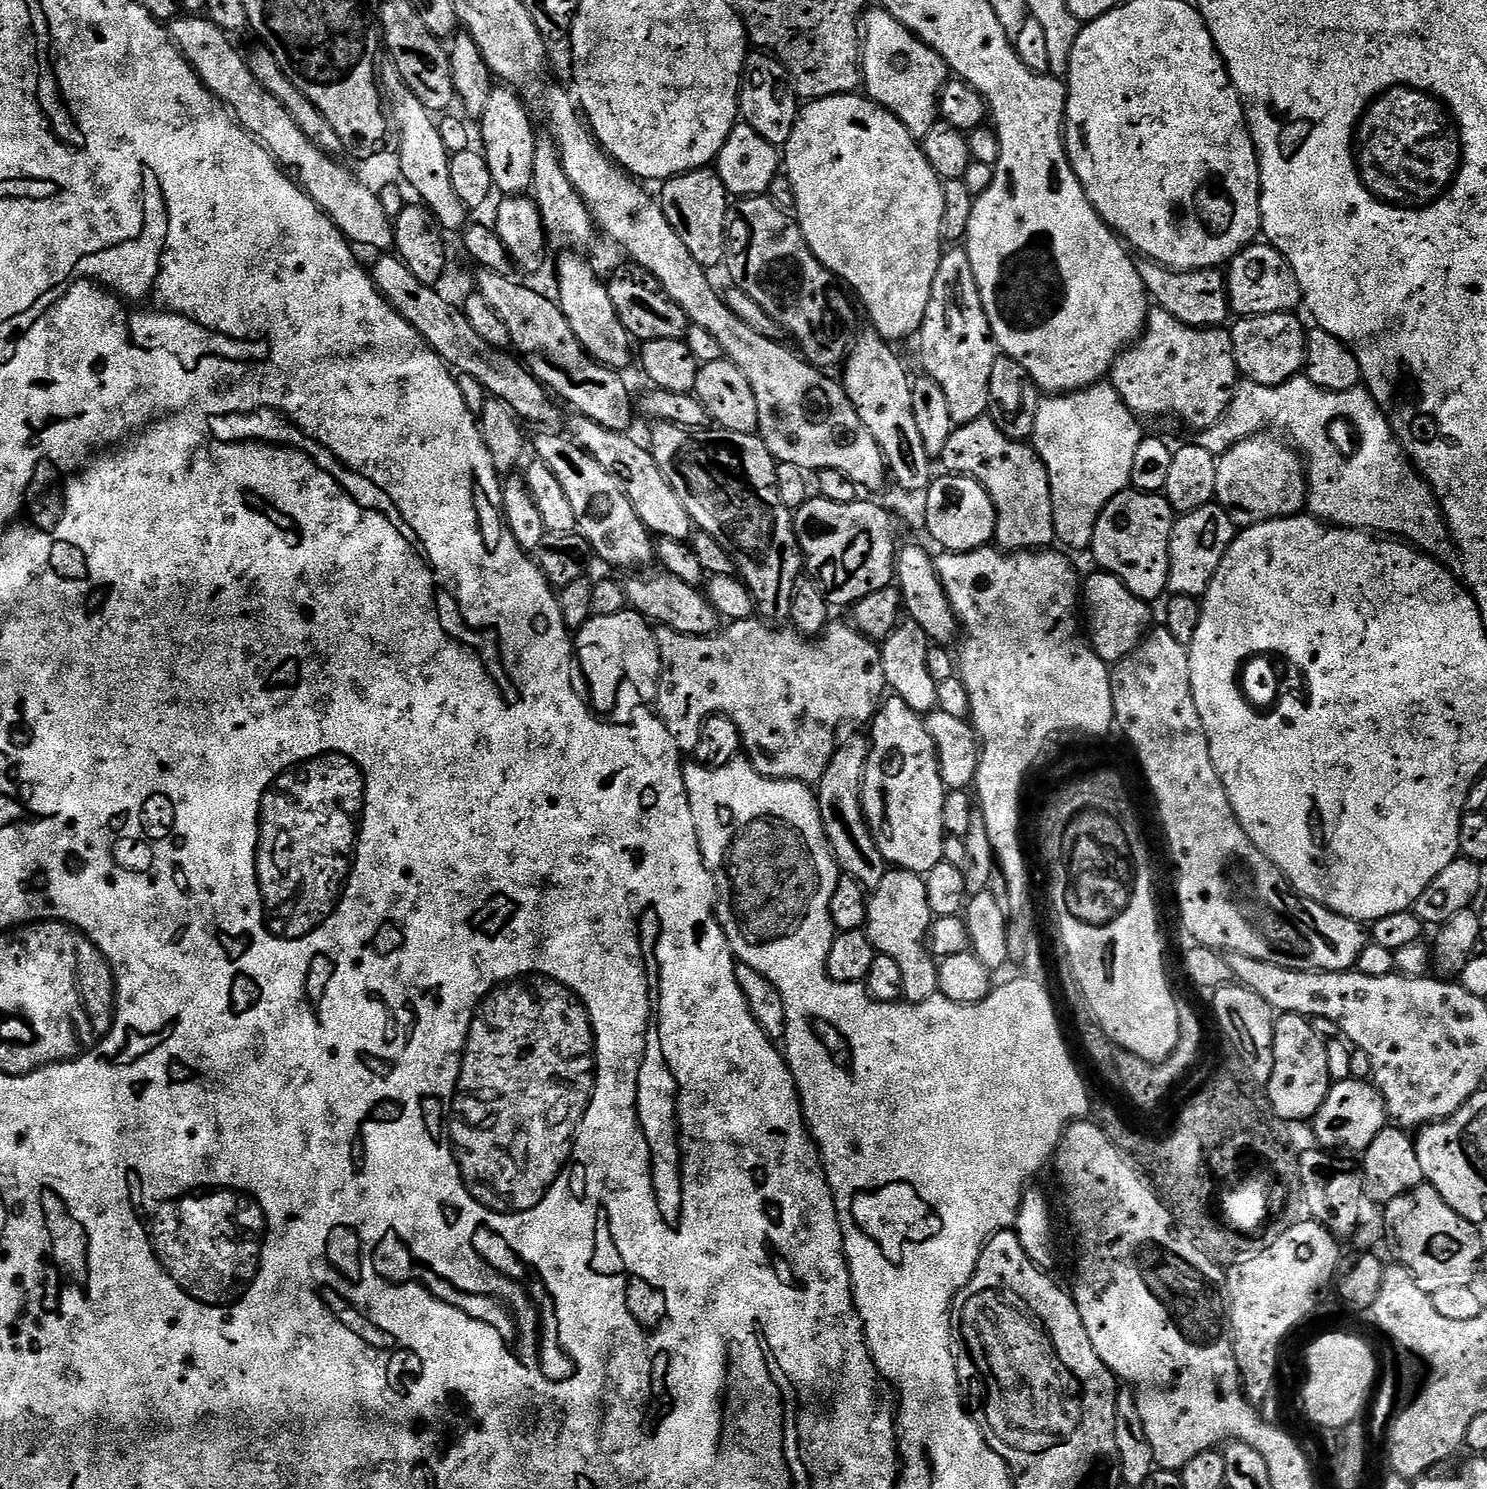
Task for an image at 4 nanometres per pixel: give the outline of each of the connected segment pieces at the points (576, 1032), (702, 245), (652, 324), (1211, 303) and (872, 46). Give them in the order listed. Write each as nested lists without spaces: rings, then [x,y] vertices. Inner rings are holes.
[[[516,972],[516,976],[504,976],[504,980],[496,980],[496,984],[488,984],[480,996],[476,996],[476,1004],[472,1004],[472,1016],[468,1016],[468,1032],[464,1032],[464,1044],[460,1044],[460,1060],[456,1060],[456,1080],[452,1080],[452,1092],[448,1092],[448,1104],[444,1104],[444,1116],[440,1116],[440,1132],[444,1132],[444,1144],[448,1144],[448,1156],[452,1156],[452,1168],[456,1168],[456,1180],[460,1180],[460,1188],[468,1192],[468,1200],[472,1204],[480,1204],[484,1212],[492,1212],[492,1216],[528,1216],[528,1212],[536,1212],[544,1200],[554,1191],[556,1183],[574,1166],[576,1146],[580,1144],[580,1131],[588,1118],[587,1111],[592,1109],[598,1090],[598,1029],[596,1016],[588,1008],[588,1000],[580,996],[577,988],[572,988],[571,982],[559,980],[553,972]]]
[[[711,167],[696,168],[692,172],[684,172],[681,176],[672,176],[663,181],[658,199],[670,226],[674,226],[674,234],[682,238],[686,250],[694,254],[694,262],[698,262],[705,270],[712,270],[715,264],[723,265],[728,250],[728,210],[730,197],[722,178]]]
[[[624,262],[621,268],[612,272],[612,277],[607,277],[608,293],[610,302],[614,302],[614,310],[622,322],[622,326],[628,331],[633,341],[643,342],[646,340],[684,340],[687,337],[690,321],[687,314],[666,294],[662,282],[650,274],[650,270],[643,268],[641,264]]]
[[[1147,258],[1137,259],[1136,269],[1149,297],[1162,310],[1174,314],[1178,322],[1186,322],[1186,326],[1195,328],[1218,328],[1229,323],[1230,305],[1223,271],[1214,268],[1196,268],[1193,272],[1176,272],[1173,268]]]
[[[872,6],[862,17],[862,88],[868,99],[890,110],[910,130],[914,139],[924,141],[938,122],[940,92],[950,79],[947,62],[920,40],[885,8]]]

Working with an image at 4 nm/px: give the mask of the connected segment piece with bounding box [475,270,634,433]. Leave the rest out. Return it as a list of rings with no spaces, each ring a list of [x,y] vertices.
[[[484,270],[479,274],[481,276],[475,277],[475,287],[482,294],[482,298],[486,298],[486,302],[490,302],[490,306],[494,306],[494,310],[502,318],[502,322],[506,322],[506,330],[510,330],[512,339],[511,347],[519,353],[523,363],[534,373],[537,380],[545,388],[555,393],[565,405],[568,403],[570,407],[576,408],[572,410],[579,415],[598,422],[598,426],[611,432],[627,433],[628,427],[632,424],[632,408],[634,412],[634,400],[632,404],[632,392],[628,389],[627,382],[620,377],[623,375],[617,369],[608,368],[605,364],[600,364],[589,356],[578,342],[574,330],[570,330],[570,322],[566,322],[559,303],[553,297],[551,300],[550,297],[543,296],[542,293],[535,292],[534,289],[527,288],[524,284],[515,284],[511,280],[513,277],[503,272]]]

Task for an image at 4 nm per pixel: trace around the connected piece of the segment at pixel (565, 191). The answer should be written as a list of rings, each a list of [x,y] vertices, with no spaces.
[[[550,134],[537,135],[530,192],[542,214],[544,230],[553,245],[564,244],[560,246],[568,250],[584,250],[584,247],[591,242],[592,235],[597,235],[598,229],[592,219],[592,211],[578,194],[574,182],[570,182],[570,178],[566,178],[560,148]]]

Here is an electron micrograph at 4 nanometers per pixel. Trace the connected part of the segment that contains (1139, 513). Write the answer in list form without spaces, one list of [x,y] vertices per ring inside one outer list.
[[[1135,490],[1119,492],[1102,510],[1094,526],[1090,555],[1103,571],[1117,576],[1130,594],[1153,602],[1168,592],[1168,551],[1173,523],[1173,510],[1163,495]]]

